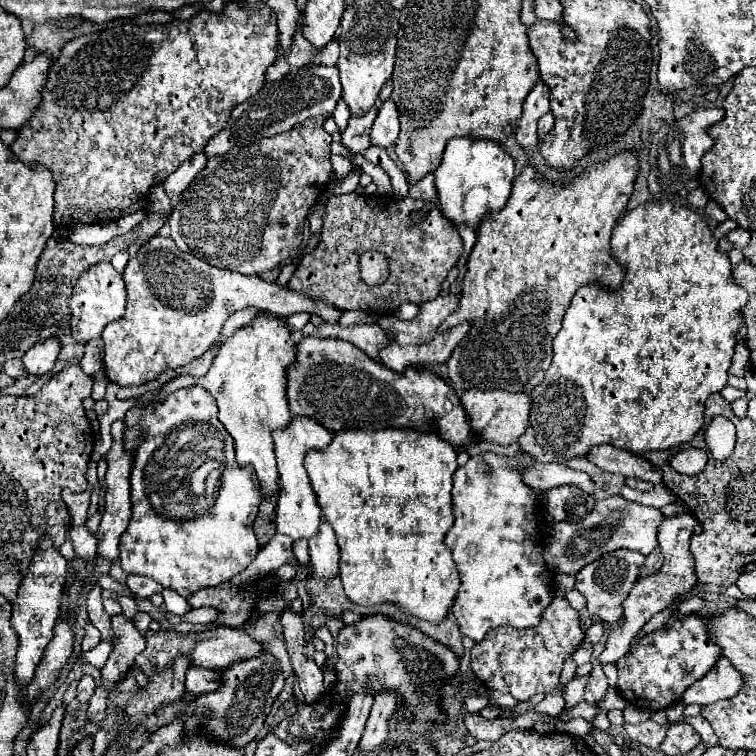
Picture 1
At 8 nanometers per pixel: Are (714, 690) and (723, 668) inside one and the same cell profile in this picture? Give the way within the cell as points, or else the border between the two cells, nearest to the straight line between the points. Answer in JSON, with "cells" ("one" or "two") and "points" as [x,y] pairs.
{"cells":"one","points":[[717,688]]}

